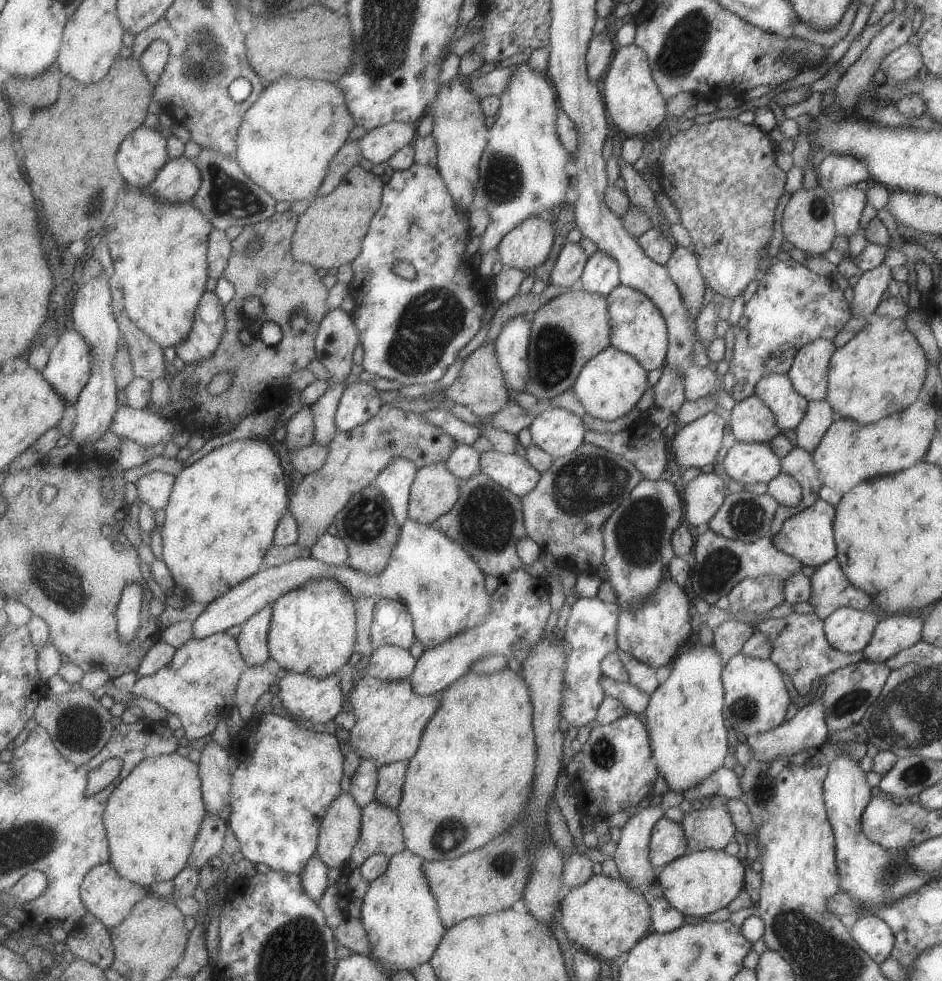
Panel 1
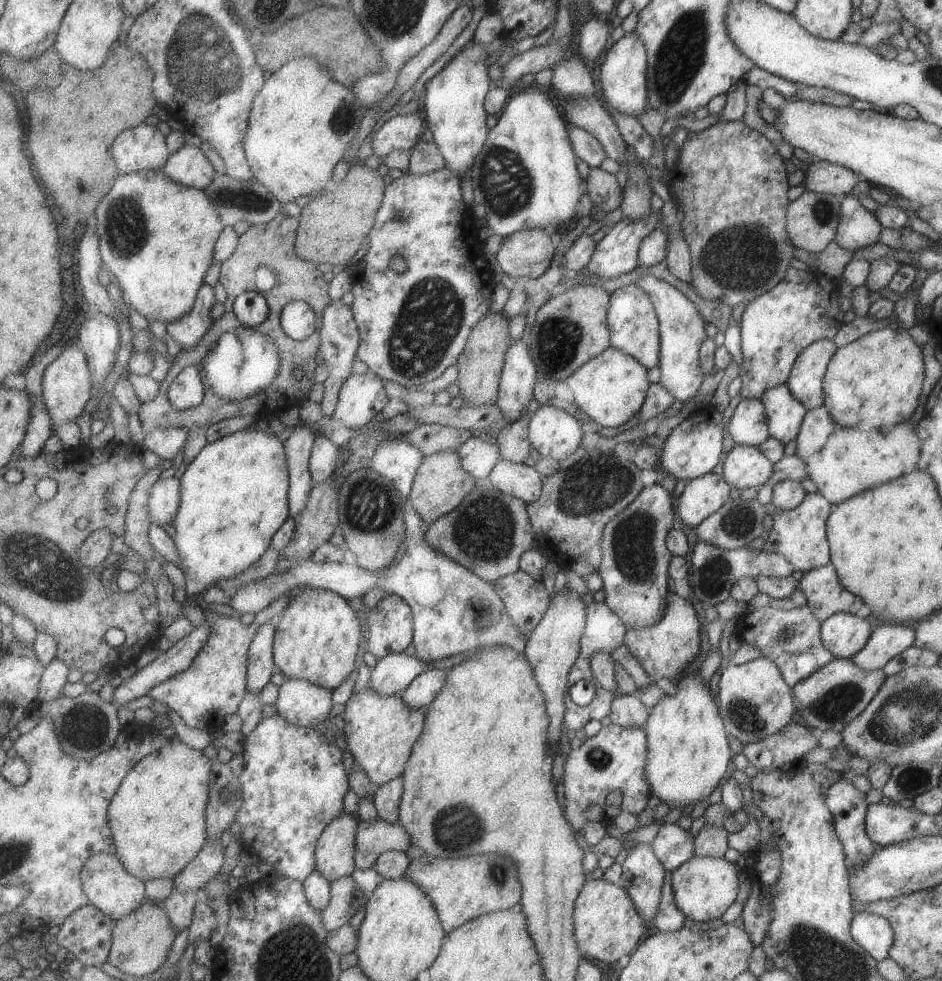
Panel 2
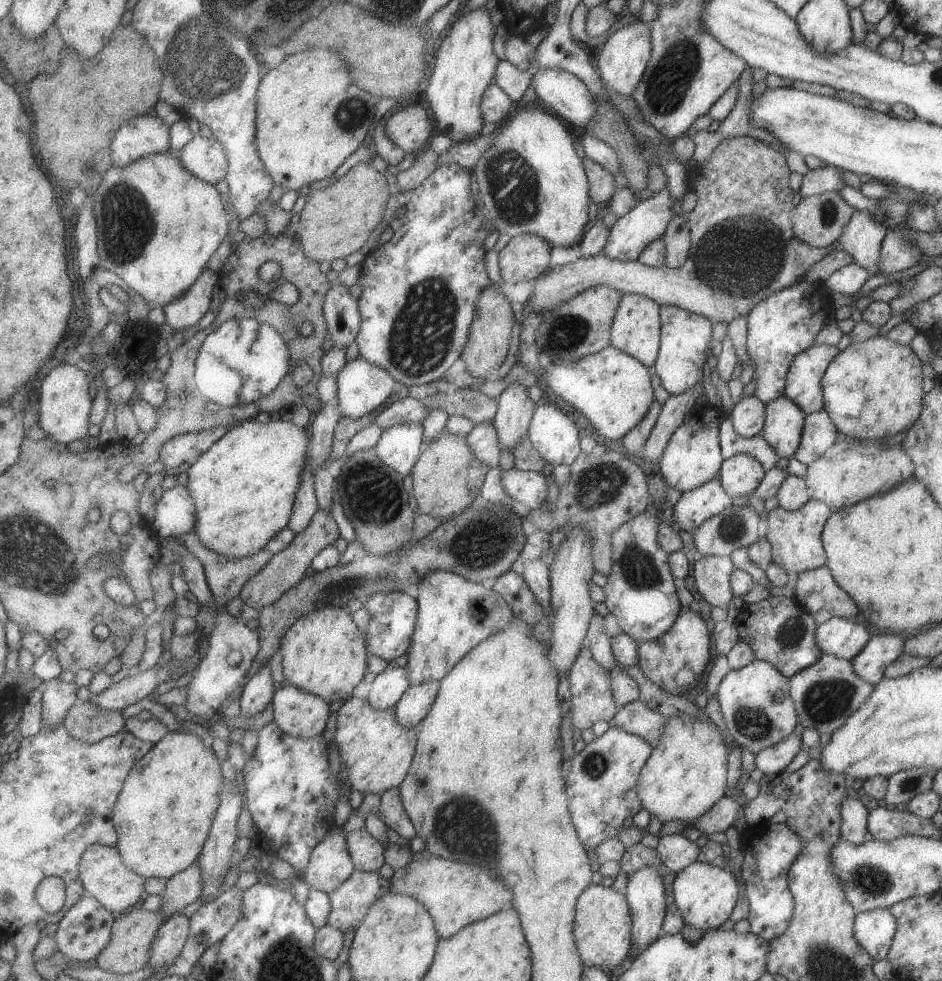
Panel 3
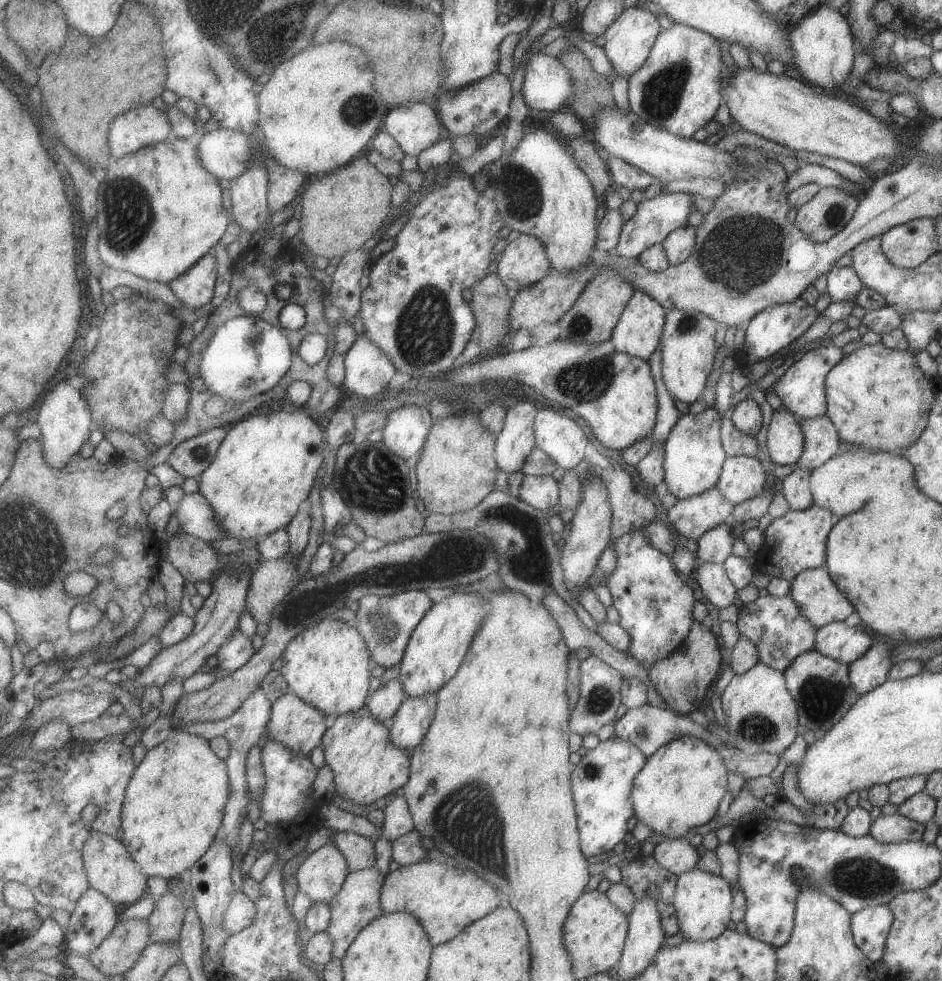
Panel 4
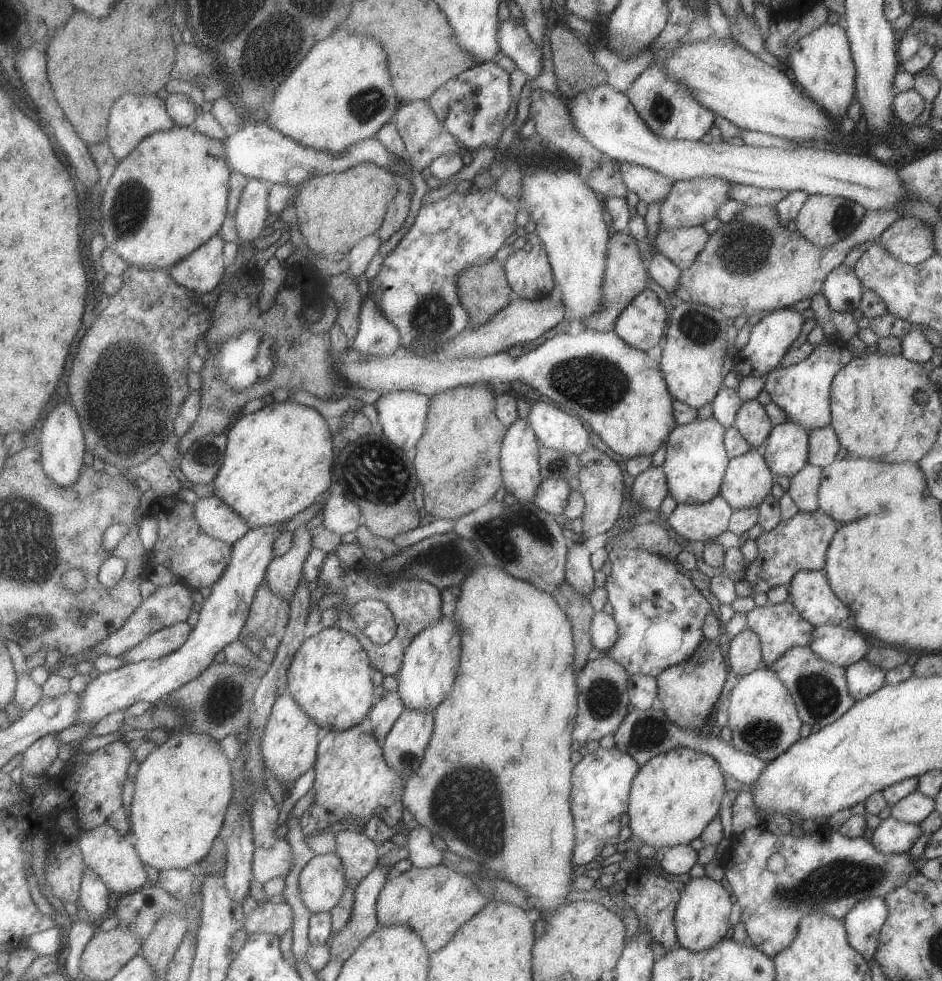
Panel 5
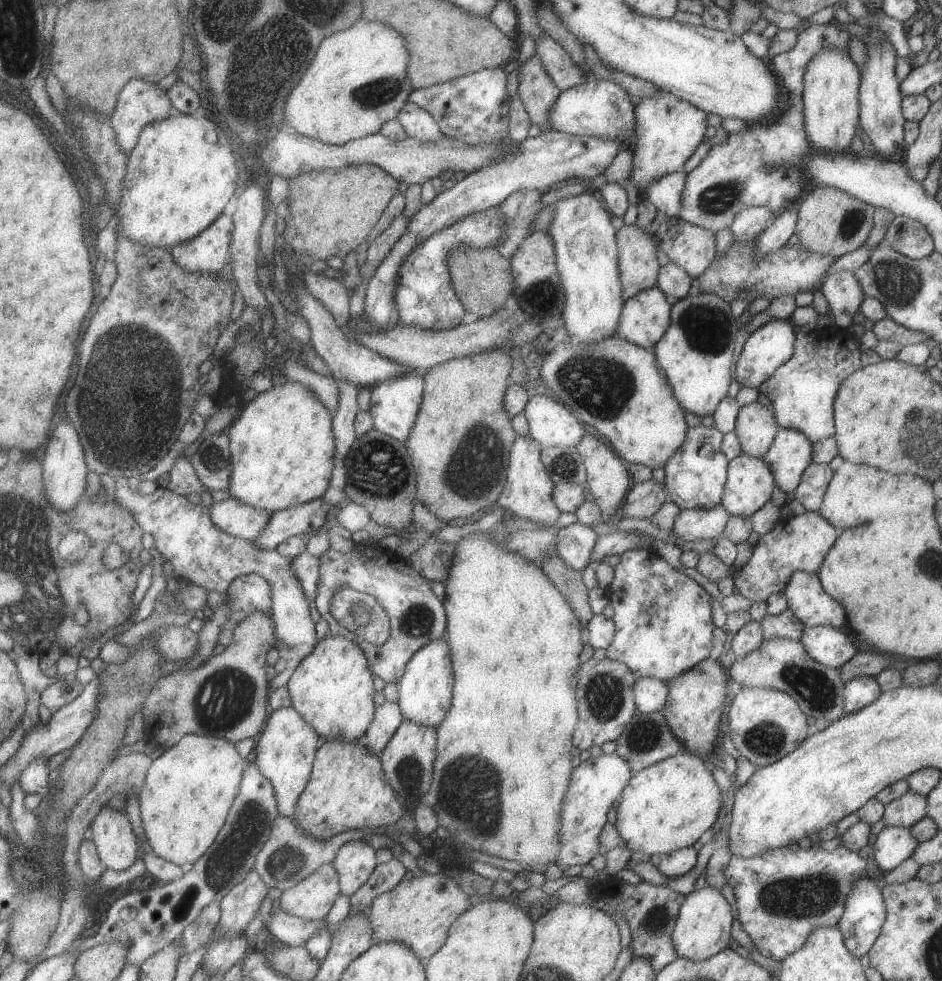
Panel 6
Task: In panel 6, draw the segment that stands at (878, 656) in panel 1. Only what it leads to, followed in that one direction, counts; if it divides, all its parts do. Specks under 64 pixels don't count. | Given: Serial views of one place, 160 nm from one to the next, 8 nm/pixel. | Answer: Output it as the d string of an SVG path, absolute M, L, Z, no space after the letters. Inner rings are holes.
M855 677L844 682L842 716L859 712L881 694L873 677Z

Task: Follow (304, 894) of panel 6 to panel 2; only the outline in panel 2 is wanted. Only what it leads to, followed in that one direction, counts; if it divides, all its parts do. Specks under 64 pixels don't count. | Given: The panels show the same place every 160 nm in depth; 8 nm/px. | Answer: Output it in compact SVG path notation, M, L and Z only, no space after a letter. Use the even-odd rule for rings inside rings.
M343 812L319 837L316 850L316 868L332 883L351 876L358 866L357 831L360 820Z

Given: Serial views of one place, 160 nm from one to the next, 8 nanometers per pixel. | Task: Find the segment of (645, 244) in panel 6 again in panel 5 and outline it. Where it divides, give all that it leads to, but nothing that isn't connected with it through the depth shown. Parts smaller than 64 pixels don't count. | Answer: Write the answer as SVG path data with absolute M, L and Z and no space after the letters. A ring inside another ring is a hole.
M615 231L611 233L610 250L607 252L606 270L604 271L603 294L604 300L597 313L581 322L586 329L599 332L607 332L613 328L619 313L630 304L631 299L635 298L647 286L648 272L644 265L644 260L638 249L639 243L629 234L629 232Z

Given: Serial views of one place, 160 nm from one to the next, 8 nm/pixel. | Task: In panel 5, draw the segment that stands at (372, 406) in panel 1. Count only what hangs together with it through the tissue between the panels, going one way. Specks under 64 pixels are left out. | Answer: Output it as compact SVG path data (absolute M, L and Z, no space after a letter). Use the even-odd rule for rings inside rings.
M368 294L362 304L360 329L351 348L368 357L391 356L402 346L400 330L378 307L377 301Z

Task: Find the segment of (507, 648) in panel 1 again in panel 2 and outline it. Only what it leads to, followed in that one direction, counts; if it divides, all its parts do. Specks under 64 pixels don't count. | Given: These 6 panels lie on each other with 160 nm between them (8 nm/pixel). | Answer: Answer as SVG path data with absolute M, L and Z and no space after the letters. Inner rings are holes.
M519 569L495 583L499 596L506 602L512 621L526 635L546 617L552 601L547 581L535 580L527 571ZM431 669L420 674L401 693L402 699L410 709L429 708L430 704L439 696L446 685L449 669Z

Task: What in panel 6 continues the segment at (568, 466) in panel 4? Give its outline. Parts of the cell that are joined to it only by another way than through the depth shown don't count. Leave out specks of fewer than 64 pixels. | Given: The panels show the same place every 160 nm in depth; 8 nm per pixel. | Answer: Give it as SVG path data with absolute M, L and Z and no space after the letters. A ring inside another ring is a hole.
M531 395L525 407L530 422L530 436L544 447L570 447L582 440L583 428L560 400Z

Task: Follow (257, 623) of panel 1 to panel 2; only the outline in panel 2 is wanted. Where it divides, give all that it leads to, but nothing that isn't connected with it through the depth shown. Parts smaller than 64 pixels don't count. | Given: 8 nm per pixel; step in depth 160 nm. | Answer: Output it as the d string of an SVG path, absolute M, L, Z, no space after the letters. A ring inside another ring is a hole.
M276 622L259 626L258 633L249 651L250 665L248 690L251 693L263 692L263 688L271 682L273 673L278 668L274 659L274 642L277 636Z

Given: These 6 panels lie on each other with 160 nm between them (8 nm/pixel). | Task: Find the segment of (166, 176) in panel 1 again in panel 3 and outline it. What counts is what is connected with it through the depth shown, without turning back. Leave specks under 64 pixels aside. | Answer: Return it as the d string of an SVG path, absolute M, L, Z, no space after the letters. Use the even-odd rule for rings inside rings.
M197 134L183 147L179 158L187 170L211 184L219 184L228 177L228 148L213 135L207 137Z

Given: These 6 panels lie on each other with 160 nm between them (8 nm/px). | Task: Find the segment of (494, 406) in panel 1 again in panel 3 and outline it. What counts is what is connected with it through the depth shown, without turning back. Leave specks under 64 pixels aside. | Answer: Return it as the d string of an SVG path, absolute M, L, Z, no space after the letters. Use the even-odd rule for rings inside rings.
M501 282L491 283L482 290L481 298L477 301L477 310L470 332L470 340L467 341L463 351L462 360L466 363L467 372L473 377L485 380L485 376L501 366L509 354L511 336L515 328L515 312L513 303L504 293Z

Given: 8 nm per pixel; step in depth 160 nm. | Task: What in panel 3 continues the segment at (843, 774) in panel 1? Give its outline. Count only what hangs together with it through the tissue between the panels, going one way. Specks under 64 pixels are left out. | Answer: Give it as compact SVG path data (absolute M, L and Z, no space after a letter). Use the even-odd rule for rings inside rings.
M847 798L840 806L840 838L858 845L870 838L866 827L867 808L859 801Z

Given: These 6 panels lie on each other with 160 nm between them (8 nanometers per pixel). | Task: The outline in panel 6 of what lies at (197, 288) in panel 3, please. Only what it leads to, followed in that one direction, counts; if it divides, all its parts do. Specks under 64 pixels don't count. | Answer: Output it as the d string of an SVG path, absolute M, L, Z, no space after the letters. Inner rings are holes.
M222 214L201 234L172 248L176 261L193 272L221 273L231 257L235 227L232 215Z

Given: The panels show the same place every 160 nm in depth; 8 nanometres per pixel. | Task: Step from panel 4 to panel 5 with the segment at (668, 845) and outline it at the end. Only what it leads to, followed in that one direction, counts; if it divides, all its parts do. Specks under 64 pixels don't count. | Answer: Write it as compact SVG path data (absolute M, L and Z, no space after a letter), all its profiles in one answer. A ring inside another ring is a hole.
M688 844L659 847L655 849L653 858L658 866L670 876L687 874L691 866L697 863L697 851Z

